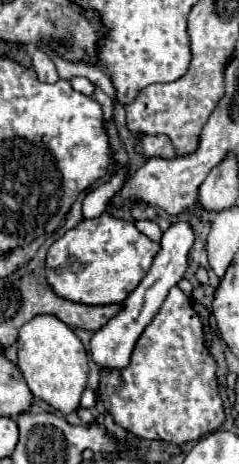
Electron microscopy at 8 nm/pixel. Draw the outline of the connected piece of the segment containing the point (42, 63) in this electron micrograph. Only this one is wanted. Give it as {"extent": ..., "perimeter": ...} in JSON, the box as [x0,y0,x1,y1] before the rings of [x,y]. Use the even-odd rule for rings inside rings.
{"extent":[32,49,60,83],"perimeter":[[[38,49],[32,55],[32,67],[38,73],[38,79],[44,81],[44,83],[56,83],[60,79],[58,71],[56,71],[56,65],[52,63],[52,59],[42,49]]]}

